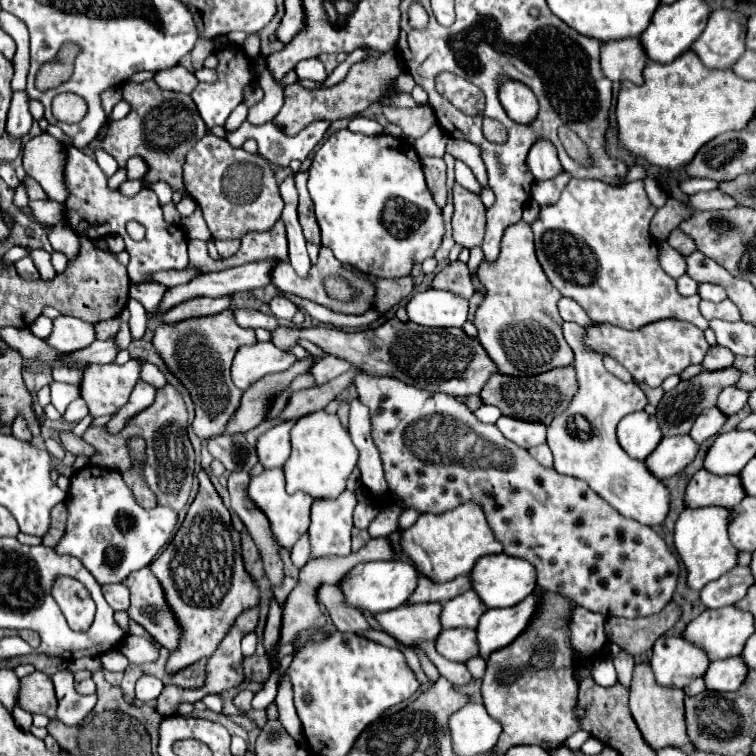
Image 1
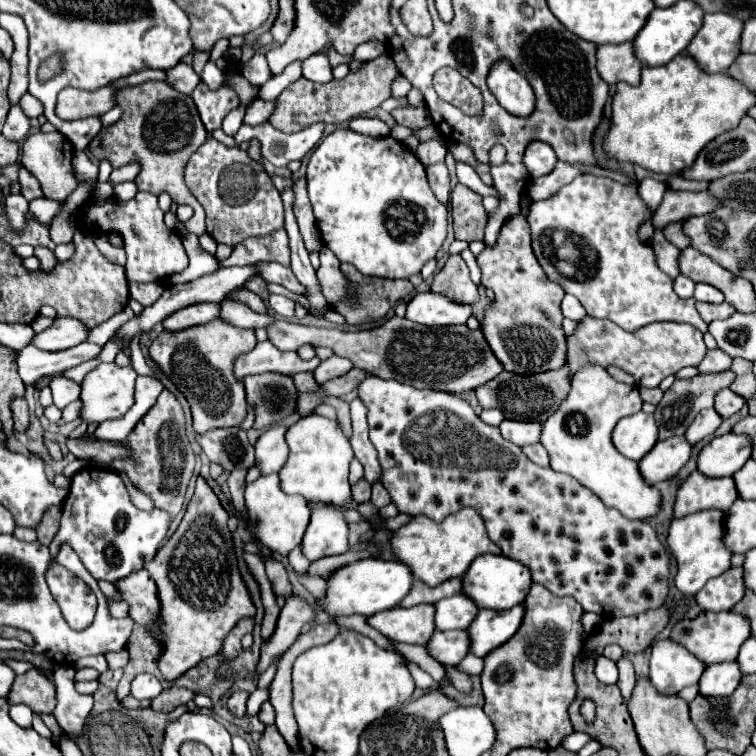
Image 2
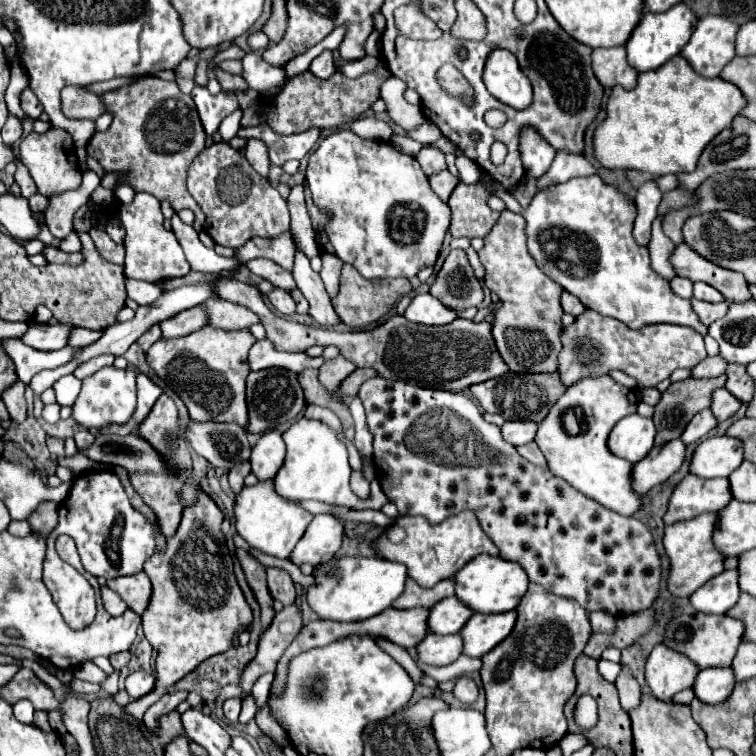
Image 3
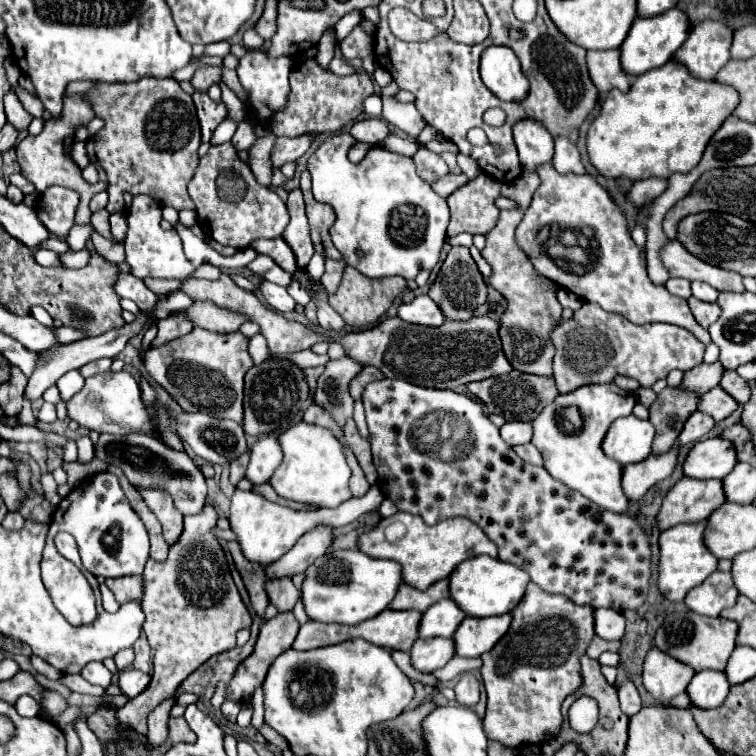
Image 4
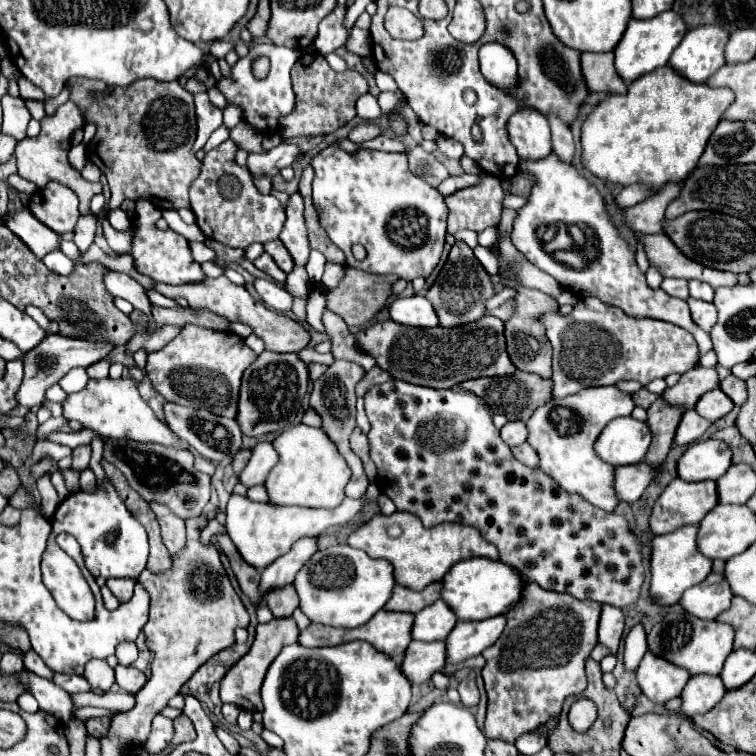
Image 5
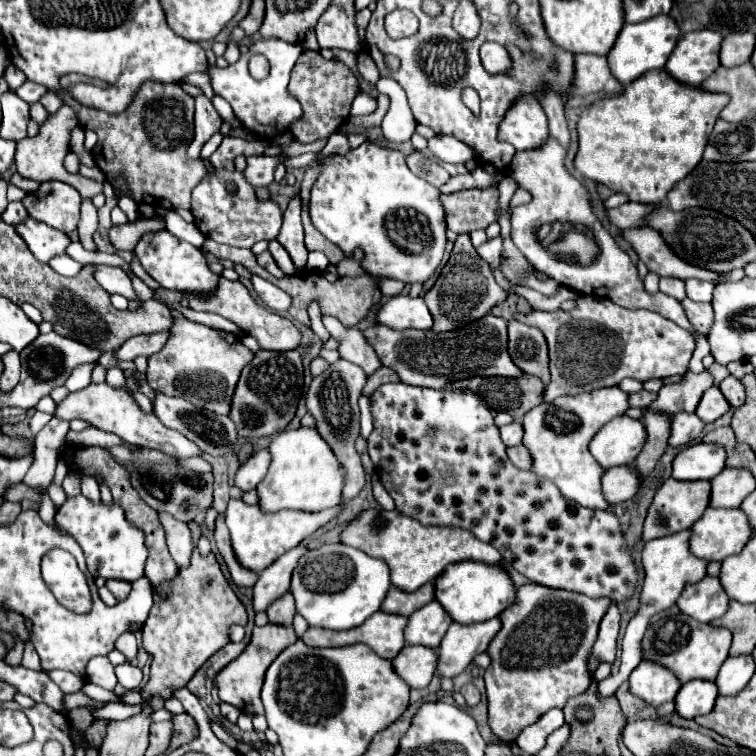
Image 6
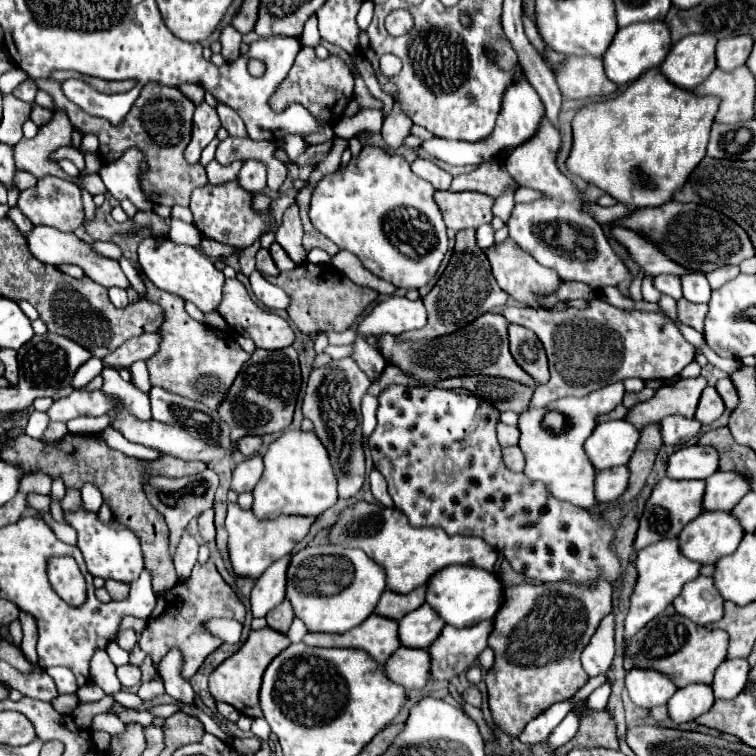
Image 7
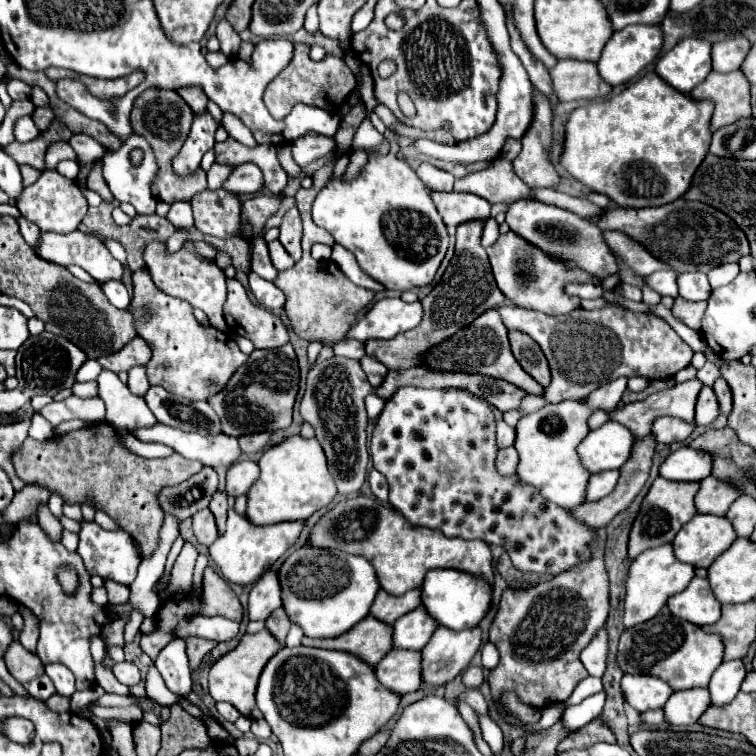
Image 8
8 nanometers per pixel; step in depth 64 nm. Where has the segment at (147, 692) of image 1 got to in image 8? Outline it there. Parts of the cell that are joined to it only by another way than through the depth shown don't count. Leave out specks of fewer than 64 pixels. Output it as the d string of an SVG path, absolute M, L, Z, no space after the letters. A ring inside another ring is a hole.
M132 662L114 664L114 676L126 686L134 686L140 682L140 670Z

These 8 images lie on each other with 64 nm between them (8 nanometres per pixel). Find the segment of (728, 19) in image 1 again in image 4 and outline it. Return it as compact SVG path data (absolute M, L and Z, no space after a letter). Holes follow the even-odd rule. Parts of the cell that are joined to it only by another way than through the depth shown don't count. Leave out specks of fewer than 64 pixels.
M704 20L692 28L684 48L676 52L674 60L690 68L696 78L712 80L730 60L732 34L732 28L720 20Z

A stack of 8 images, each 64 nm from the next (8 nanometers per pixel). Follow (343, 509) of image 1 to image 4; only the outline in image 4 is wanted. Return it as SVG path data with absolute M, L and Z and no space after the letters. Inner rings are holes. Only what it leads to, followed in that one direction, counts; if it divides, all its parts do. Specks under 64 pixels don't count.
M318 524L316 528L308 530L294 548L276 560L272 566L266 568L268 576L294 576L304 572L316 558L324 556L334 542L334 528L326 524Z

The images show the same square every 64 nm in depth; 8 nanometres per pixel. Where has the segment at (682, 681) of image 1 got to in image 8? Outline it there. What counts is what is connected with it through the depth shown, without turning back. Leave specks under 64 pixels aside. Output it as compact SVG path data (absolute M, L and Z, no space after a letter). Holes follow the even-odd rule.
M624 674L622 690L626 702L638 712L662 708L674 692L664 680L644 674Z

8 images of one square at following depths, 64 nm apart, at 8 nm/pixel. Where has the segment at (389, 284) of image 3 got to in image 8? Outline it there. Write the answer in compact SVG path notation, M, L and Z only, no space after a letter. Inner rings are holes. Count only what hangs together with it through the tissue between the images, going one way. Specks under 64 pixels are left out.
M354 106L354 108L350 110L350 114L348 114L346 118L342 118L342 126L340 126L340 130L334 134L334 142L336 142L334 160L328 162L326 166L322 166L320 170L316 170L316 172L312 174L314 184L312 184L310 190L300 188L300 190L296 192L296 196L294 196L294 198L296 198L296 206L298 206L300 216L302 216L302 222L304 222L304 236L302 236L304 256L302 256L302 260L296 262L290 270L284 270L284 272L280 272L280 274L274 278L274 284L286 294L286 306L284 306L284 310L286 310L286 314L288 314L290 322L292 322L294 332L296 332L300 338L304 338L304 340L310 340L310 342L314 342L314 340L324 342L326 348L319 353L317 358L318 362L328 360L328 358L334 356L332 350L330 350L330 346L344 338L344 334L348 332L348 328L354 324L358 312L360 312L362 308L366 308L368 302L374 298L374 292L372 292L372 290L360 288L360 286L356 286L354 282L350 282L350 280L342 274L342 270L340 270L332 260L328 260L328 262L326 262L326 260L324 260L324 262L318 262L318 260L314 260L314 258L310 256L312 244L323 243L332 247L335 243L335 241L331 239L331 235L328 235L328 232L324 232L322 228L318 228L318 226L312 222L312 216L310 216L312 200L316 198L316 192L318 192L318 190L328 182L328 178L332 176L336 158L340 158L344 152L348 152L348 150L352 148L354 132L356 132L356 128L360 126L360 122L364 120L364 116L366 116L366 106Z

